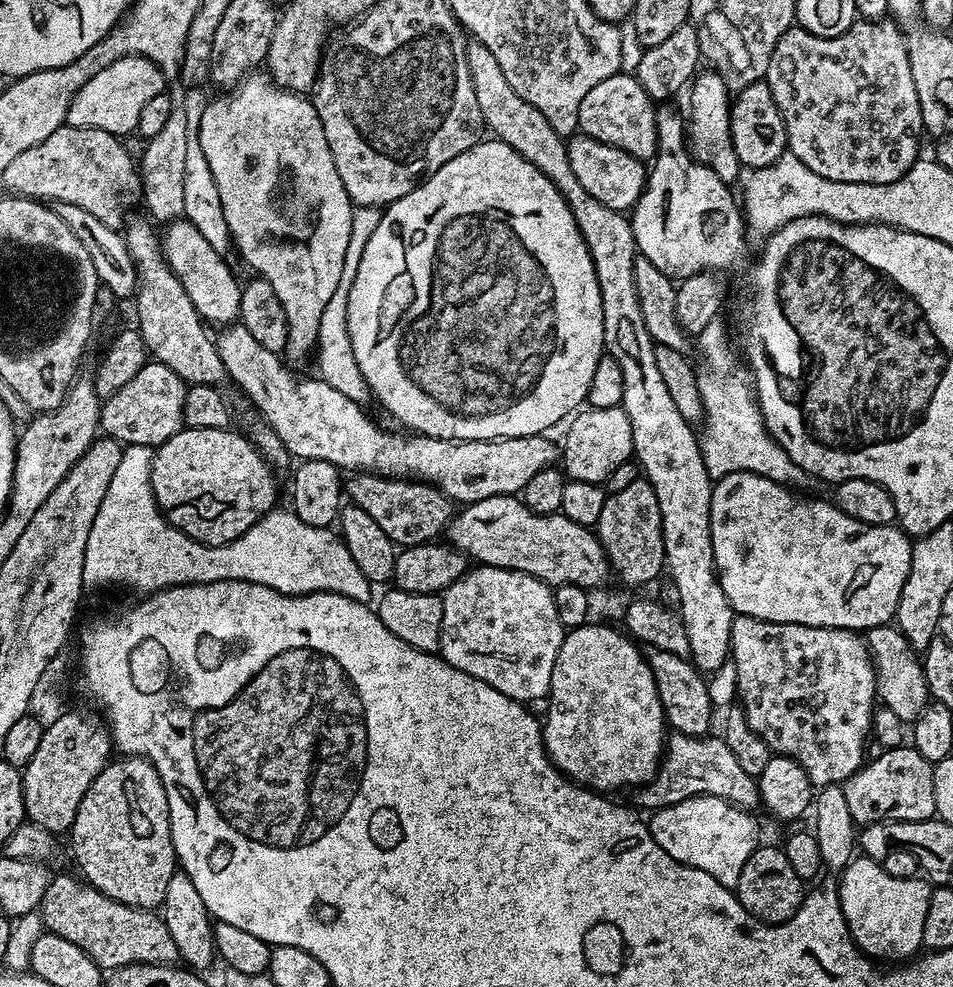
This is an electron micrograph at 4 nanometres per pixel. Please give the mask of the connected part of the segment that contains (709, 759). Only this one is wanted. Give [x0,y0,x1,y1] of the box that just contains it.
[635,731,761,810]

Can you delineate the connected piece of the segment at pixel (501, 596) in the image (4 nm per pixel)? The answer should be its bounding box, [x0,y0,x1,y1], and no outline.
[439,566,566,701]

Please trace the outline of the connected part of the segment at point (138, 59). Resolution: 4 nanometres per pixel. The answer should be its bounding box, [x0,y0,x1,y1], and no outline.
[67,56,166,137]

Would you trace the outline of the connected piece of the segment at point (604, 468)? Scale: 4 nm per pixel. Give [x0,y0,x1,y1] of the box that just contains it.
[562,407,633,485]

